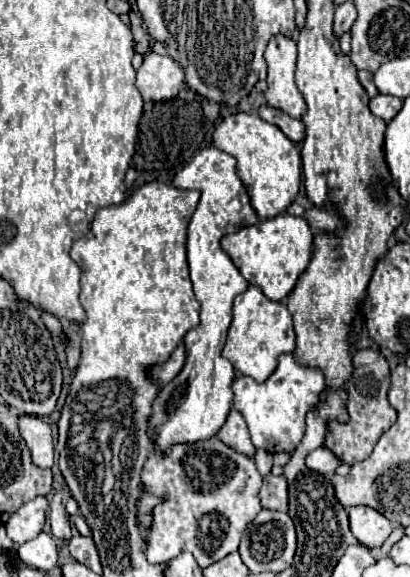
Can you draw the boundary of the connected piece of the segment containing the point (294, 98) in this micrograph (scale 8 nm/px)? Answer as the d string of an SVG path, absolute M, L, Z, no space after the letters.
M286 35L272 37L266 47L268 63L268 89L264 93L270 107L276 107L290 117L300 119L306 105L294 81L297 62L297 43Z

